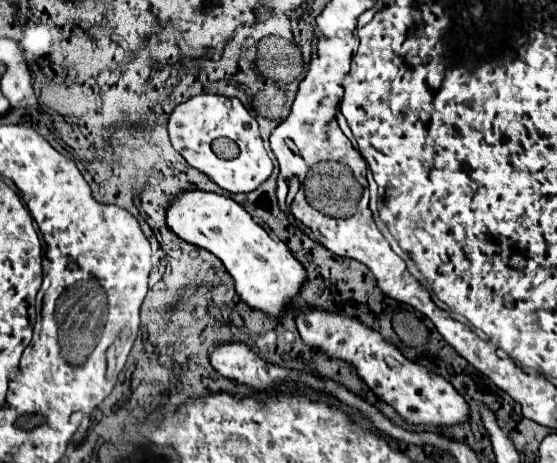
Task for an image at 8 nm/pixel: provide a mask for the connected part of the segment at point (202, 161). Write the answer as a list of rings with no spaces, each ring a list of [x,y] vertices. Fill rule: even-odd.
[[[200,94],[194,96],[182,104],[178,104],[170,116],[168,124],[172,146],[184,156],[184,160],[206,174],[214,184],[218,184],[222,190],[236,194],[236,192],[252,192],[258,188],[270,174],[272,174],[272,160],[264,150],[258,122],[256,118],[242,106],[238,98],[226,98],[218,94]],[[216,136],[232,138],[240,146],[240,154],[234,160],[222,160],[216,158],[216,154],[210,150],[210,142]]]

